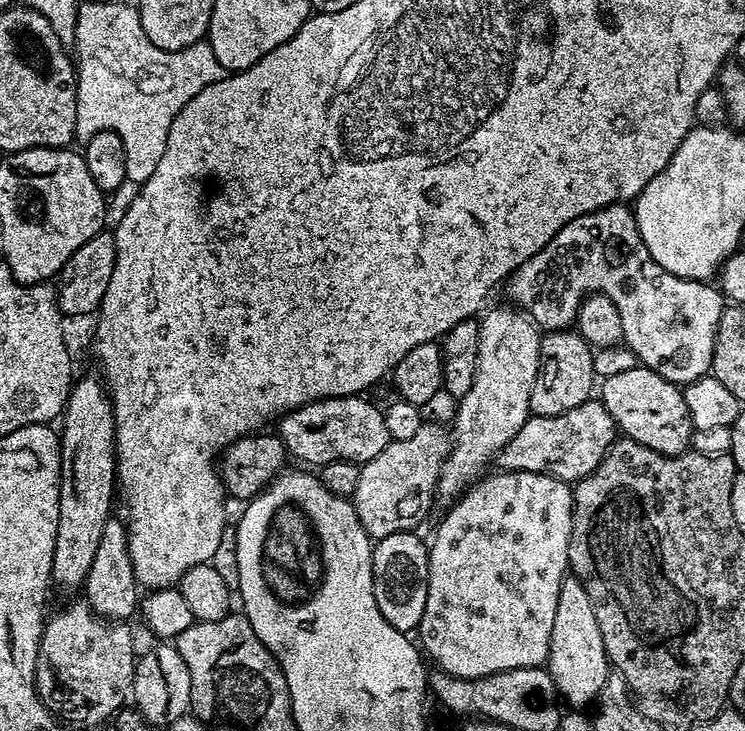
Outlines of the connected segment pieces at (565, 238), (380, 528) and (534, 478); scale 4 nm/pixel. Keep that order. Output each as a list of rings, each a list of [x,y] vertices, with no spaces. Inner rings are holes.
[[[624,202],[610,204],[607,208],[582,214],[574,218],[574,222],[566,222],[566,226],[562,226],[562,230],[558,230],[558,234],[554,234],[554,238],[550,238],[550,242],[534,254],[534,258],[522,262],[522,266],[512,272],[504,281],[502,292],[508,295],[509,305],[515,306],[537,328],[548,334],[571,329],[576,323],[580,303],[589,296],[605,296],[618,308],[618,315],[622,318],[623,343],[634,353],[637,361],[677,386],[709,375],[714,338],[720,315],[726,307],[719,287],[702,280],[678,278],[670,274],[670,270],[662,270],[662,266],[650,258],[650,250],[646,250],[636,225],[636,213]]]
[[[425,422],[411,438],[402,442],[389,440],[382,454],[360,465],[358,486],[350,499],[356,507],[358,522],[362,522],[373,541],[419,529],[428,507],[433,507],[436,480],[449,447],[449,433],[441,425]]]
[[[493,471],[493,476],[485,475],[477,479],[454,504],[447,509],[444,521],[436,528],[436,537],[430,540],[428,550],[428,589],[426,590],[426,610],[418,629],[419,647],[429,661],[436,663],[439,671],[466,678],[481,680],[499,672],[509,672],[519,668],[538,668],[548,659],[550,634],[554,630],[554,614],[558,610],[558,590],[565,576],[569,575],[568,547],[572,533],[572,489],[567,480],[533,472]]]

